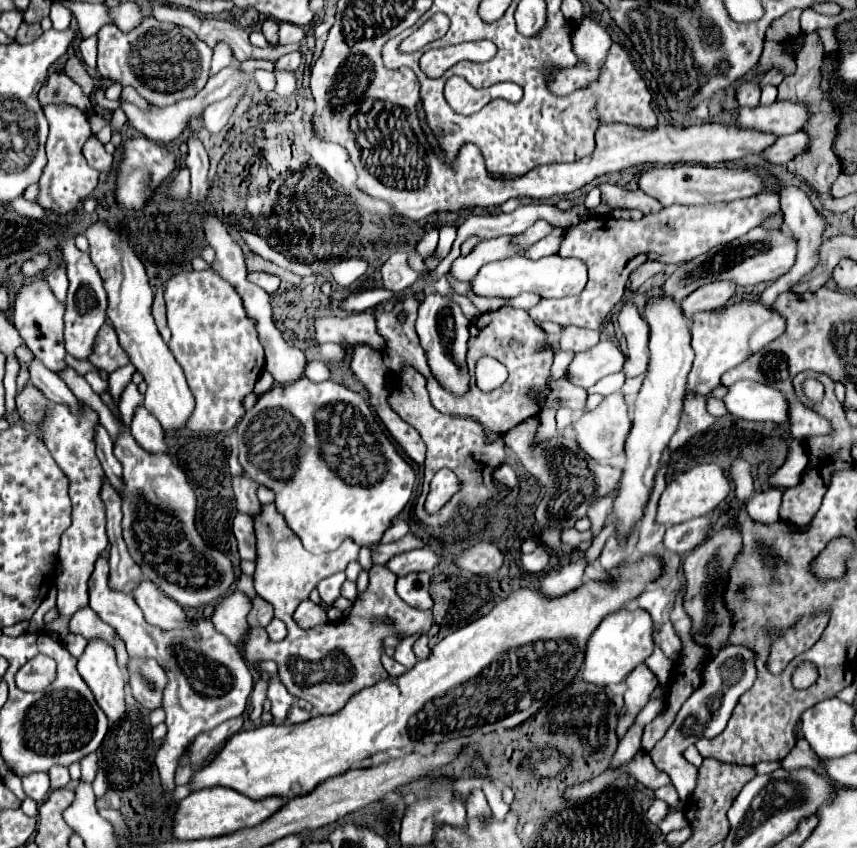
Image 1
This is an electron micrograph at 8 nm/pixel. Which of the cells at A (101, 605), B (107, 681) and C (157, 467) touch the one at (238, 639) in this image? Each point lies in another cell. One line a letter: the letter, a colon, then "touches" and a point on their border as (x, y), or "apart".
A: touches (224, 636)
B: apart
C: touches (223, 596)

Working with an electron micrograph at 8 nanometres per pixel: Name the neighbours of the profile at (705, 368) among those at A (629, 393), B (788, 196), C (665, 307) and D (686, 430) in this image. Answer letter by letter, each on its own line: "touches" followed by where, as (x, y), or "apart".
A: apart
B: touches (764, 301)
C: touches (692, 352)
D: touches (697, 392)

